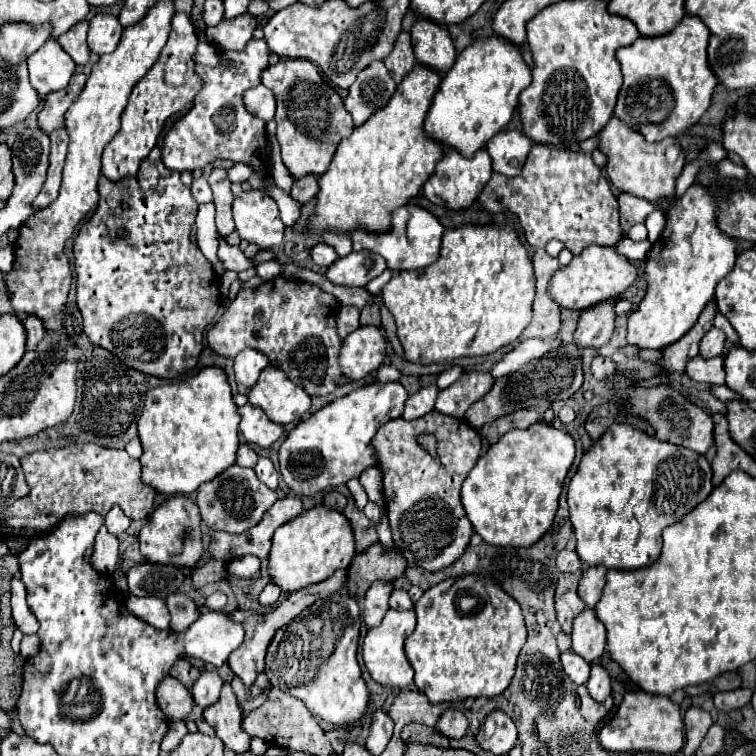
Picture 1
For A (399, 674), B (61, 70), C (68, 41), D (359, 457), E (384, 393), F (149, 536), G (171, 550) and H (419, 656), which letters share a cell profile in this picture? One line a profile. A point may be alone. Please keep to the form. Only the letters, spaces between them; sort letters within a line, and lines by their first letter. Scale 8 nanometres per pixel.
A
B
C
D E
F G
H

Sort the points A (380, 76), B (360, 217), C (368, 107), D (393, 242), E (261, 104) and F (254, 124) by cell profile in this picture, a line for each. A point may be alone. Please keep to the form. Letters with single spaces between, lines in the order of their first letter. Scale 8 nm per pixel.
A C
B
D
E
F

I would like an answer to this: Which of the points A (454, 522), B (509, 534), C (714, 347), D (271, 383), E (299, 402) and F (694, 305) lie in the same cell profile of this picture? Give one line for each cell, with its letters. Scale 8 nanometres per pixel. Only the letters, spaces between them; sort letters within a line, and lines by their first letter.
A
B
C
D E
F

